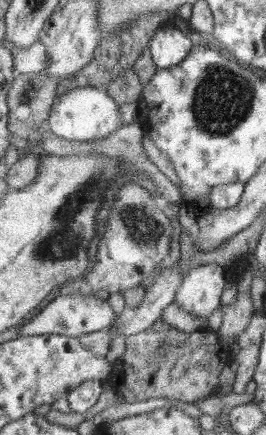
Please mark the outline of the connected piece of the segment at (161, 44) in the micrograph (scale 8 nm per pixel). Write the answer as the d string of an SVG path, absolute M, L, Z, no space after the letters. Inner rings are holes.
M177 28L159 29L150 42L150 50L158 69L178 66L188 58L191 48L191 38Z

